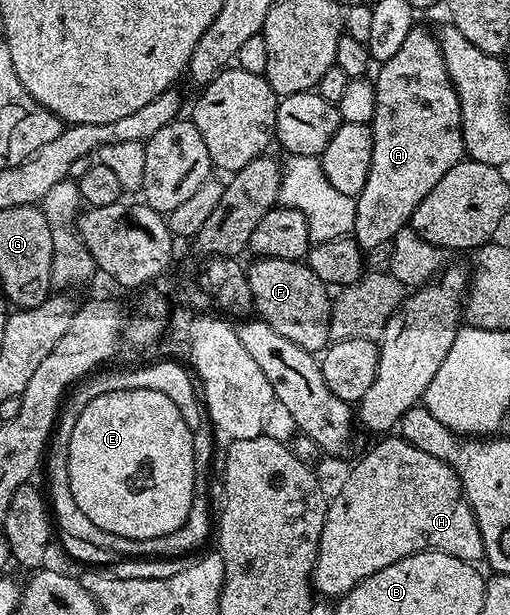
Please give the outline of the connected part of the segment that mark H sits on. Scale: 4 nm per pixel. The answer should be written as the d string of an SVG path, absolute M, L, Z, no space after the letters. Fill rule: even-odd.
M383 437L379 444L352 469L347 475L347 480L339 487L339 492L329 499L327 508L327 516L325 517L325 525L321 529L321 545L317 553L317 561L315 562L315 573L313 576L313 587L316 592L319 591L320 596L331 597L327 595L335 595L334 597L342 597L348 595L351 590L359 584L365 577L373 577L373 573L377 573L381 569L385 569L385 565L393 565L397 561L401 561L405 557L409 557L418 551L426 551L434 549L436 551L444 551L449 553L449 557L457 557L466 563L478 564L483 559L483 542L481 541L481 529L477 529L477 521L475 515L471 511L467 499L463 495L463 485L459 482L458 475L448 463L442 463L437 457L429 457L429 453L421 453L421 449L417 449L413 445L409 445L401 437L395 439L387 439L391 437Z

